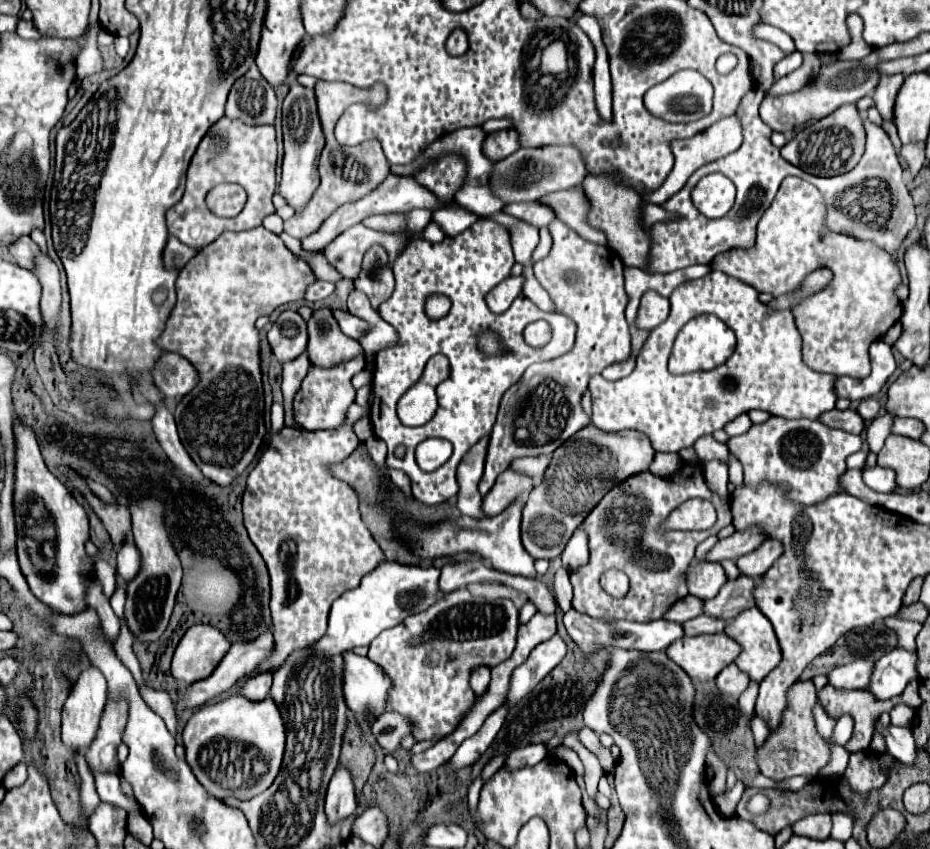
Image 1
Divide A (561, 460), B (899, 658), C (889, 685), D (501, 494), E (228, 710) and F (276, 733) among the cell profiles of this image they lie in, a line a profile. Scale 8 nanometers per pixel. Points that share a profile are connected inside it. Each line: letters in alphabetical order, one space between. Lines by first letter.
A
B C
D
E F

